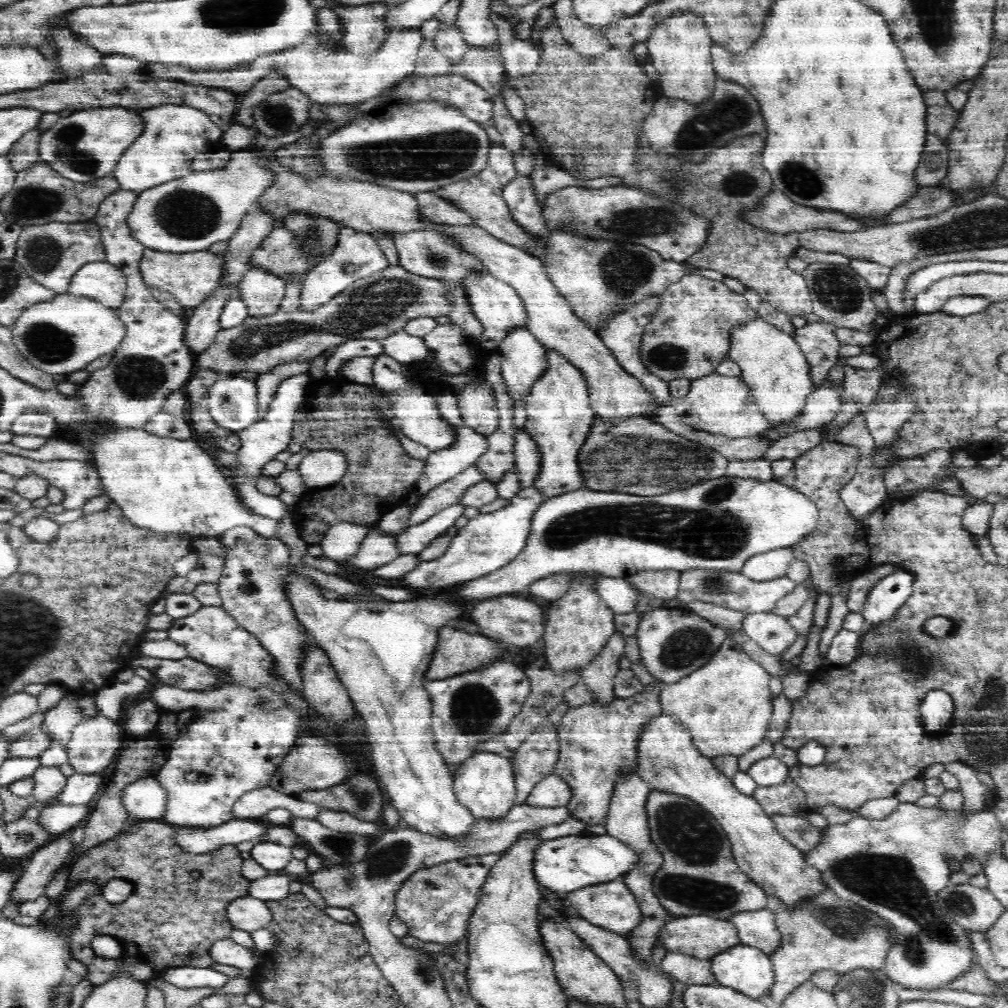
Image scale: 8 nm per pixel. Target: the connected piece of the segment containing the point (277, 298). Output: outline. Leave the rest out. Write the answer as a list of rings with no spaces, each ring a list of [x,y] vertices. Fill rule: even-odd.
[[[250,269],[240,284],[241,299],[249,316],[264,318],[280,311],[286,283],[271,273]]]

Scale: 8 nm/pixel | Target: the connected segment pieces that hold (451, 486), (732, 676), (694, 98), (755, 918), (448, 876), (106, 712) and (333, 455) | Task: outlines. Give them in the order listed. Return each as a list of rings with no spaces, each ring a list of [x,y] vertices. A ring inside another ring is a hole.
[[[469,466],[459,473],[454,478],[450,478],[448,482],[442,482],[440,486],[434,487],[419,498],[420,503],[408,516],[408,527],[420,524],[443,508],[458,503],[464,491],[474,483],[488,481],[479,466]]]
[[[727,636],[716,654],[695,673],[676,683],[664,683],[660,692],[662,711],[688,730],[702,757],[746,757],[752,748],[767,741],[775,700],[769,688],[772,678],[736,640]]]
[[[678,13],[668,17],[666,21],[659,22],[645,43],[648,56],[652,58],[652,64],[659,73],[662,96],[686,101],[690,105],[700,105],[710,100],[718,84],[711,55],[714,42],[709,37],[705,22],[696,13]]]
[[[768,907],[738,913],[729,921],[735,923],[742,945],[753,946],[768,955],[778,952],[783,944],[783,934],[776,926],[775,911]]]
[[[503,852],[472,855],[424,867],[411,874],[397,890],[395,916],[406,923],[407,934],[426,943],[455,947],[468,930],[481,886]]]
[[[134,676],[125,683],[116,683],[112,690],[100,690],[98,694],[92,696],[95,706],[98,706],[100,715],[111,719],[112,722],[122,721],[123,708],[128,701],[135,696],[144,694],[144,689],[148,686],[148,681],[139,676]]]
[[[337,450],[306,451],[298,472],[307,488],[332,485],[346,474],[345,454]]]

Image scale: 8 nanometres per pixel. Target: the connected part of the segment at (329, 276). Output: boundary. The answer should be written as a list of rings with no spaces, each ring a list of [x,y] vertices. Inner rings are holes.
[[[341,226],[338,239],[338,244],[332,254],[314,267],[314,270],[306,276],[306,280],[301,284],[300,300],[301,308],[304,310],[312,312],[317,306],[326,304],[334,296],[338,296],[350,284],[390,266],[386,255],[378,247],[378,238],[370,232],[359,232]]]

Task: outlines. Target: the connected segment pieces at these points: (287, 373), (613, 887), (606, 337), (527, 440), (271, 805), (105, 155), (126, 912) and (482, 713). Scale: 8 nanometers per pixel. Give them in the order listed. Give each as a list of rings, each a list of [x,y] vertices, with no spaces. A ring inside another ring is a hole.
[[[294,361],[287,362],[286,364],[275,366],[268,373],[261,373],[257,376],[256,386],[258,391],[258,418],[264,418],[264,415],[268,412],[270,404],[274,396],[276,396],[276,390],[278,386],[282,384],[282,380],[294,376],[294,374],[304,374],[309,372],[311,361]]]
[[[620,877],[616,881],[586,886],[566,894],[566,905],[569,910],[601,929],[628,937],[643,922],[643,911],[635,894]]]
[[[648,297],[648,302],[640,302],[640,306],[636,306],[636,310],[628,310],[628,314],[620,313],[620,318],[616,318],[616,322],[612,322],[612,326],[608,326],[608,330],[604,330],[604,334],[600,334],[599,338],[604,345],[612,351],[620,366],[624,367],[628,373],[635,375],[643,381],[643,385],[655,395],[661,403],[671,405],[673,396],[669,393],[669,386],[665,380],[658,378],[648,372],[644,363],[641,361],[639,352],[641,348],[641,339],[644,337],[646,325],[652,320],[659,309],[661,297]]]
[[[525,429],[517,430],[514,438],[515,471],[520,487],[530,488],[536,482],[541,465],[541,452]]]
[[[271,786],[257,788],[240,796],[234,803],[236,819],[254,819],[266,815],[270,825],[286,825],[294,816],[303,819],[317,820],[322,808],[296,798],[285,795]]]
[[[114,106],[74,111],[69,116],[60,117],[51,128],[41,133],[37,145],[40,161],[64,178],[90,184],[112,175],[121,155],[141,130],[141,117],[134,109]]]
[[[162,820],[132,821],[127,829],[128,831],[106,841],[102,846],[96,845],[88,849],[86,854],[80,854],[71,866],[68,879],[94,879],[100,887],[100,892],[92,894],[78,908],[78,924],[70,930],[72,956],[86,967],[87,979],[95,986],[108,982],[108,979],[120,971],[128,971],[133,979],[147,982],[170,968],[211,968],[216,962],[210,957],[209,947],[214,941],[227,938],[233,929],[227,917],[227,906],[237,898],[250,895],[251,881],[242,875],[240,869],[244,864],[240,850],[236,845],[224,844],[211,853],[188,853],[173,840],[172,825]],[[110,878],[121,878],[132,884],[131,895],[122,903],[112,904],[102,895],[102,888]],[[96,935],[118,937],[123,948],[120,956],[112,959],[98,957],[91,947]]]
[[[498,661],[484,669],[426,681],[425,690],[433,705],[432,733],[435,734],[435,748],[448,765],[460,766],[480,751],[484,742],[493,741],[508,730],[530,696],[531,685],[520,667]]]

